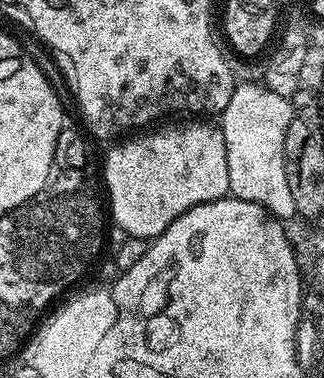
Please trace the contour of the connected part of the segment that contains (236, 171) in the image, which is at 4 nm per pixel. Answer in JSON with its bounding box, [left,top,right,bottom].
[219,82,296,221]

